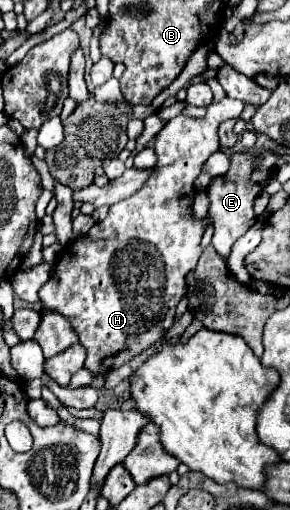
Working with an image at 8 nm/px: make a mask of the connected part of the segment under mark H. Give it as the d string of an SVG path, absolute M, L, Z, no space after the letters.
M223 98L221 102L213 102L203 118L191 118L183 114L171 118L155 138L153 150L157 154L157 162L143 188L113 204L103 222L97 222L87 234L61 248L53 278L41 286L39 298L49 310L63 314L71 322L79 342L89 352L85 368L93 376L101 376L107 370L127 364L137 354L151 348L175 324L177 304L187 294L187 274L197 268L201 256L201 238L205 228L211 226L209 216L201 220L195 218L193 200L197 190L193 184L201 172L203 162L219 150L219 124L229 118L239 118L243 106L245 104L239 100Z

